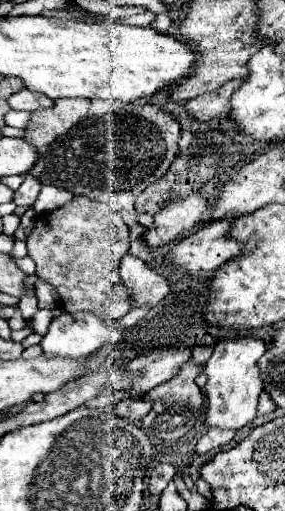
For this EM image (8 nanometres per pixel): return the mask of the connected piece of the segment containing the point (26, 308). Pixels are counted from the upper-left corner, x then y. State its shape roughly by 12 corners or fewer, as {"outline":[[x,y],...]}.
{"outline":[[34,290],[20,298],[18,308],[28,320],[38,312]]}

